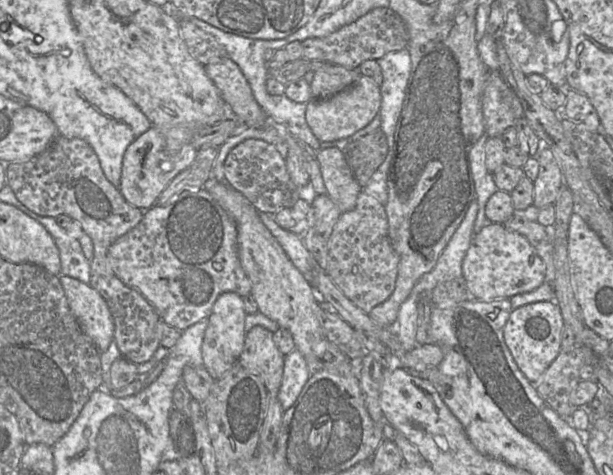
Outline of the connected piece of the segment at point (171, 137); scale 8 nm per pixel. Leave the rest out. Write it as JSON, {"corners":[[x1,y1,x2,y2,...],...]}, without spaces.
{"corners":[[181,124,170,128,152,126,126,149,122,162,121,195,143,211,153,207,168,184,194,161,197,151,192,144,195,132,203,126]]}

